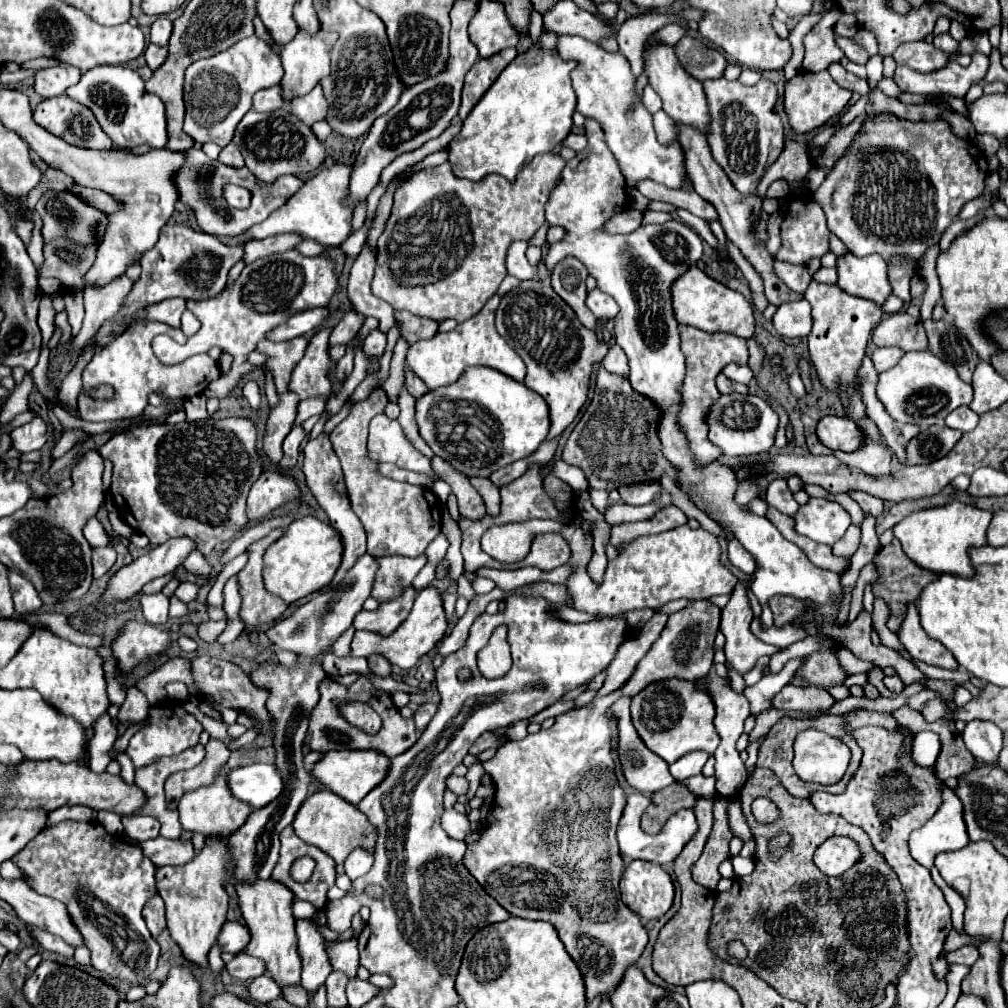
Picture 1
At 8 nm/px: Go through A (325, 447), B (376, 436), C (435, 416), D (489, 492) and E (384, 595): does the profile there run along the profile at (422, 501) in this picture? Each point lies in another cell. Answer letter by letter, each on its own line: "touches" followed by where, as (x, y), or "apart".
A: touches (346, 492)
B: touches (368, 436)
C: apart
D: apart
E: touches (401, 555)

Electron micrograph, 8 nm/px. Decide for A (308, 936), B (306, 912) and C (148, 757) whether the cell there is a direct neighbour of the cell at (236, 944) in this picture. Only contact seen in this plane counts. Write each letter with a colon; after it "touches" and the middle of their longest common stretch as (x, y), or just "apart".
A: apart
B: apart
C: apart

